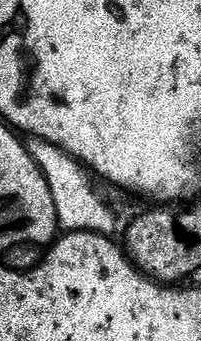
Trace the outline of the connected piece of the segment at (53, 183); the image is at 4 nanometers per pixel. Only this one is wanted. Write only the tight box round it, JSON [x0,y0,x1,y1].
[27,137,117,237]

